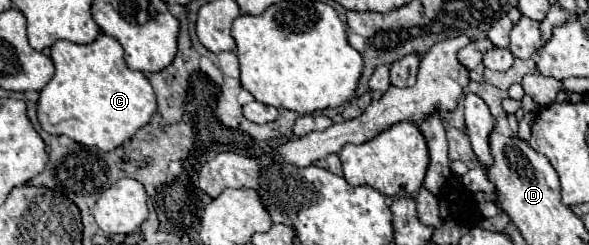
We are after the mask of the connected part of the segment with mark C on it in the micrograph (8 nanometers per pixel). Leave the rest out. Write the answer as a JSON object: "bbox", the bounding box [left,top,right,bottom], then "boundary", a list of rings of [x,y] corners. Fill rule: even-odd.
{"bbox":[37,35,157,151],"boundary":[[[101,35],[89,45],[57,41],[51,47],[51,59],[55,63],[55,75],[41,91],[37,103],[39,123],[51,135],[67,135],[81,145],[97,147],[101,151],[113,151],[123,141],[129,141],[141,127],[145,127],[157,111],[157,97],[149,79],[141,71],[131,71],[125,65],[121,43],[109,35]]]}

